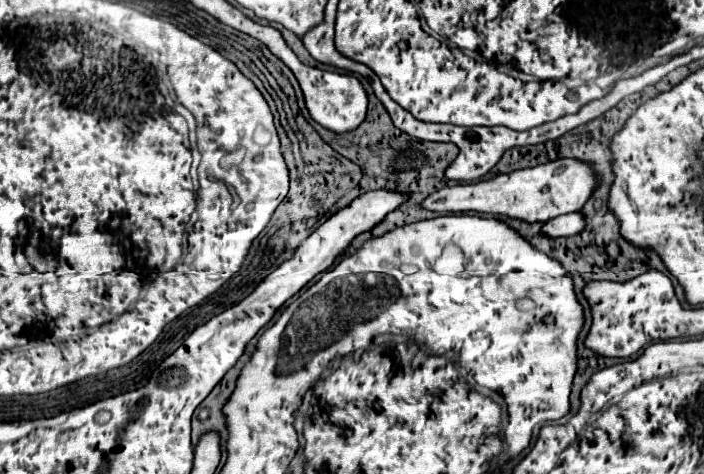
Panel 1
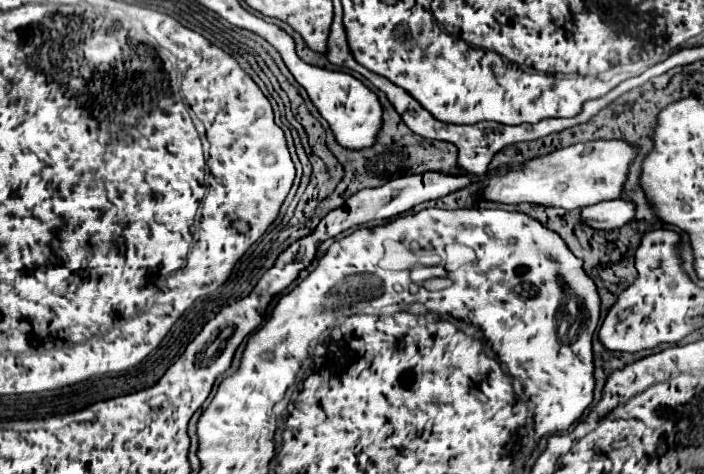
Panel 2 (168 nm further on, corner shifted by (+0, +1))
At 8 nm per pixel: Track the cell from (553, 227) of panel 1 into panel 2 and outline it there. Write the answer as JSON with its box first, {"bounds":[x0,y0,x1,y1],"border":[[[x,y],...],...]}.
{"bounds":[581,199,637,229],"border":[[[611,199],[581,211],[583,221],[593,229],[619,229],[635,219],[637,205],[627,199]]]}

